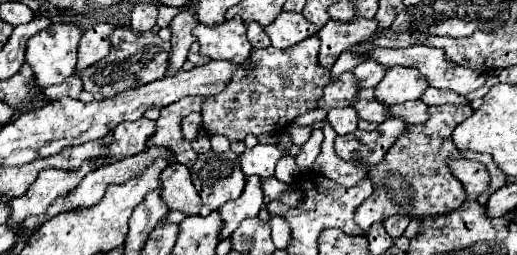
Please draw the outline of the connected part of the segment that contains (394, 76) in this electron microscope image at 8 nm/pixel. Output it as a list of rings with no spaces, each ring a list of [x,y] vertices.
[[[392,67],[382,83],[376,87],[376,99],[386,105],[404,103],[410,99],[420,99],[428,89],[428,79],[416,67]]]

